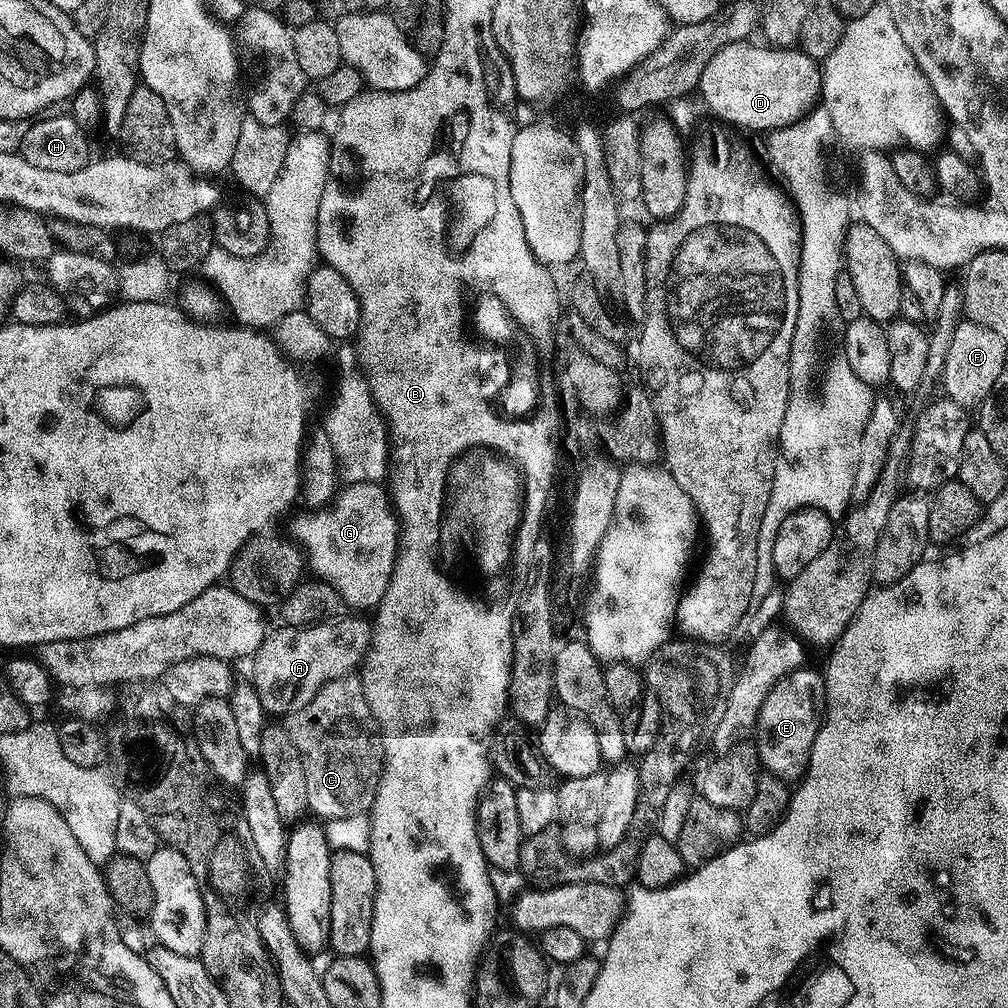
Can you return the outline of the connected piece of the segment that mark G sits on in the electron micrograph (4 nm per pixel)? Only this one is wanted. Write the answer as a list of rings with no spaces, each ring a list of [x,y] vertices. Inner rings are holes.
[[[383,483],[350,484],[339,489],[330,510],[308,515],[293,522],[291,533],[306,553],[307,567],[339,592],[349,609],[377,608],[386,586],[390,586],[396,553],[400,551],[402,527],[389,489]]]

